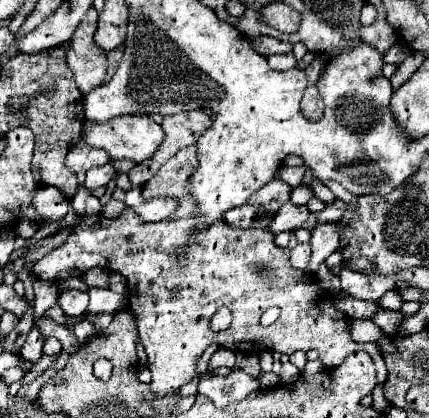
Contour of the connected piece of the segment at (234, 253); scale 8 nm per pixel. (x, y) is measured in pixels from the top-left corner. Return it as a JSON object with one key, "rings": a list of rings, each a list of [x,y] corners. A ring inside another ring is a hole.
{"rings":[[[197,144],[183,148],[177,152],[169,162],[161,166],[161,170],[143,186],[143,196],[177,196],[179,206],[167,222],[157,224],[145,224],[139,220],[139,216],[133,210],[125,210],[119,218],[105,218],[103,214],[95,216],[83,216],[81,224],[71,232],[67,242],[53,252],[49,252],[45,258],[35,262],[33,272],[39,280],[61,280],[61,278],[81,278],[87,270],[93,266],[103,268],[107,272],[119,272],[129,282],[129,312],[135,316],[137,330],[141,336],[141,342],[147,352],[147,368],[151,370],[151,392],[155,396],[167,396],[167,394],[179,394],[179,388],[187,382],[191,382],[197,376],[197,360],[205,352],[205,348],[211,342],[217,342],[221,348],[233,350],[237,354],[259,354],[267,350],[275,350],[281,354],[293,354],[297,350],[317,350],[319,360],[327,368],[339,366],[349,352],[367,350],[377,366],[377,382],[387,380],[387,368],[383,354],[377,344],[359,344],[351,338],[351,318],[345,316],[341,310],[333,304],[333,294],[323,290],[319,286],[319,280],[313,276],[309,278],[307,272],[297,270],[289,262],[289,248],[279,248],[275,244],[275,234],[271,230],[241,230],[231,228],[223,218],[213,221],[211,224],[201,224],[196,220],[194,200],[189,192],[189,178],[193,176],[197,168]],[[199,227],[191,244],[187,244],[187,236]],[[277,306],[280,308],[279,318],[271,326],[261,326],[259,318],[261,314]],[[221,308],[229,308],[233,314],[233,322],[223,332],[213,332],[209,322],[213,314]]]}

